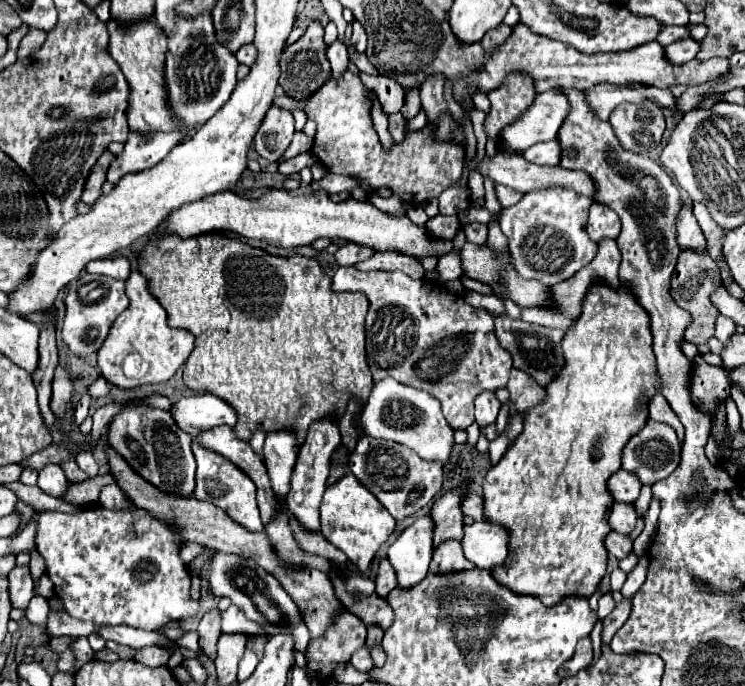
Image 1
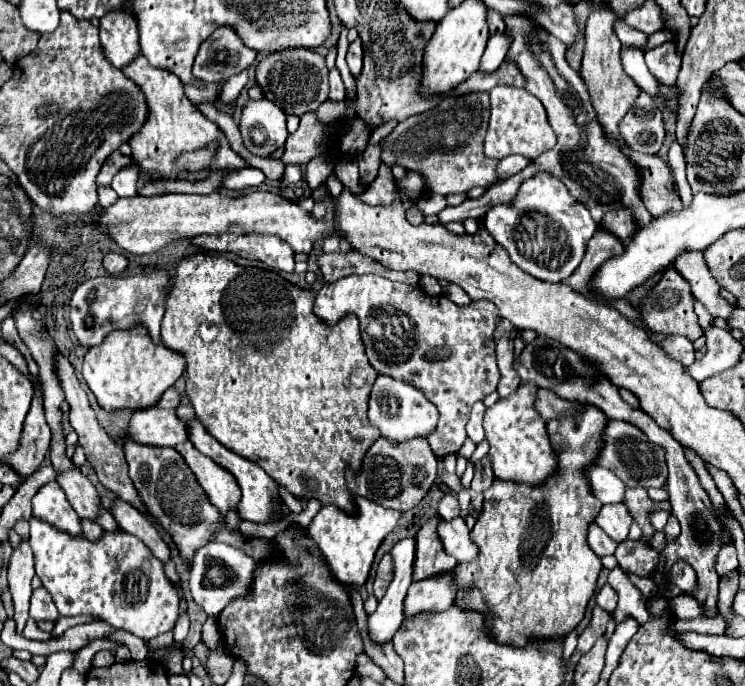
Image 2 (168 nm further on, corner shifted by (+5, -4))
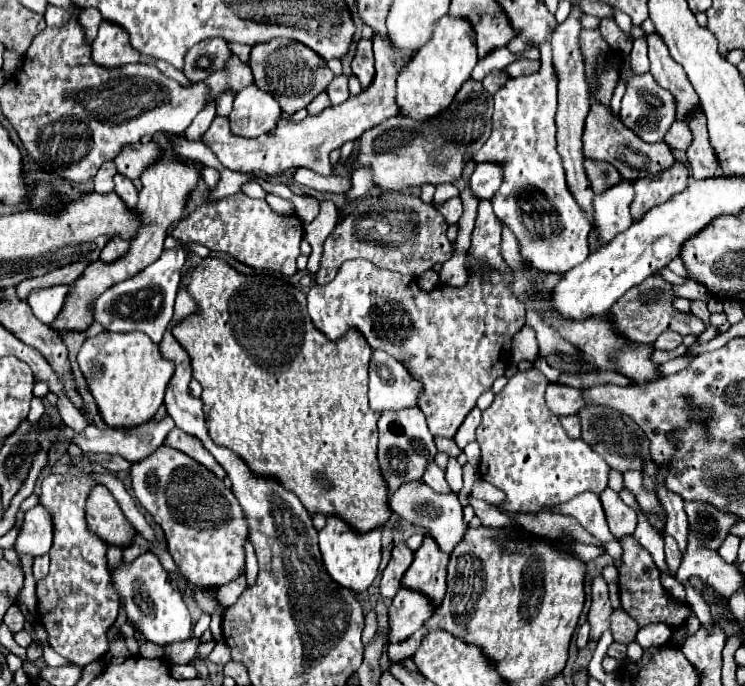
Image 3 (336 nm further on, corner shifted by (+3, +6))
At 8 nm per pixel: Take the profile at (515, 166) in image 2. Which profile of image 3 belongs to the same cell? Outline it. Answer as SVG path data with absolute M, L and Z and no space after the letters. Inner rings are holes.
M479 163L469 179L469 187L477 199L491 199L501 185L503 169L495 163Z

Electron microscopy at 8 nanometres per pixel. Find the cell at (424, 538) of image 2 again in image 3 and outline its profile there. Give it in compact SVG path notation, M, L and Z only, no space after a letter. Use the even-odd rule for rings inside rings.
M425 537L423 545L415 551L415 559L403 575L403 587L423 593L437 609L445 597L445 575L447 575L447 553L443 553L431 537Z

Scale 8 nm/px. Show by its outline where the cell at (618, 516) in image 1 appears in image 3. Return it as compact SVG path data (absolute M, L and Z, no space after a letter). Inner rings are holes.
M605 489L599 497L605 509L609 529L615 535L615 539L631 535L637 527L637 513L631 507L627 507L613 489Z

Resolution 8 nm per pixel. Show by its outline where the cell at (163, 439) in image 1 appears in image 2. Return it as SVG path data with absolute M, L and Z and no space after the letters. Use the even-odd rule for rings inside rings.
M129 439L129 443L123 443L123 453L129 463L129 477L137 487L145 507L153 517L157 517L165 531L173 535L173 541L181 551L181 557L187 563L191 563L195 549L205 545L209 535L217 531L221 523L219 511L209 503L207 495L203 493L195 475L187 467L185 459L175 449L141 447L141 443L133 443L133 439Z

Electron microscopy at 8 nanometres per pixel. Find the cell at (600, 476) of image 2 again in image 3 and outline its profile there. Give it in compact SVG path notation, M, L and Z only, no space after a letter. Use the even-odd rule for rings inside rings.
M535 367L515 373L507 387L495 395L493 405L483 411L477 429L477 443L481 447L479 473L483 481L505 493L505 501L497 505L505 515L539 513L583 491L601 493L607 487L611 467L583 439L571 439L565 433L559 419L545 405L547 385L547 377Z

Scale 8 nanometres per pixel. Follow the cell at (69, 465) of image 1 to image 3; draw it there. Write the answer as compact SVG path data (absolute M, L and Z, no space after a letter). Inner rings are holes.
M105 485L93 487L87 499L87 525L91 533L99 535L107 545L117 545L121 549L137 535Z

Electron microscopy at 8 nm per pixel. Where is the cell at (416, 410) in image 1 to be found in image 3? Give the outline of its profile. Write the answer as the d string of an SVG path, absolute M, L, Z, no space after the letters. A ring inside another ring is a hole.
M373 351L369 361L369 405L373 411L415 407L421 395L421 383L395 361L389 353Z

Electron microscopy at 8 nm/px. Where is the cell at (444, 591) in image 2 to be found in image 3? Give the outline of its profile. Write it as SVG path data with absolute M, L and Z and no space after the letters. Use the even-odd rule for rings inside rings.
M399 589L389 605L389 643L411 637L433 615L431 601L417 591Z

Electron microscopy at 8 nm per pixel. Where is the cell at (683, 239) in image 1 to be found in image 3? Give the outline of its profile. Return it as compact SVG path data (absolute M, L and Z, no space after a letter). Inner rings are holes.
M597 103L591 107L587 123L585 123L583 155L591 157L593 161L607 161L615 165L615 169L619 169L623 179L639 179L647 175L657 175L675 163L675 157L665 143L643 143L635 133L631 133L631 129L623 127L619 117L615 117L609 107L603 107Z

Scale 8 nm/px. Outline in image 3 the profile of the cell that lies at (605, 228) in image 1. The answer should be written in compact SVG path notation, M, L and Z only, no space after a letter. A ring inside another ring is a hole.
M675 161L671 169L659 173L659 177L643 177L635 181L635 199L631 203L631 215L635 221L643 217L651 207L669 201L675 193L681 193L687 187L689 171L683 161Z

